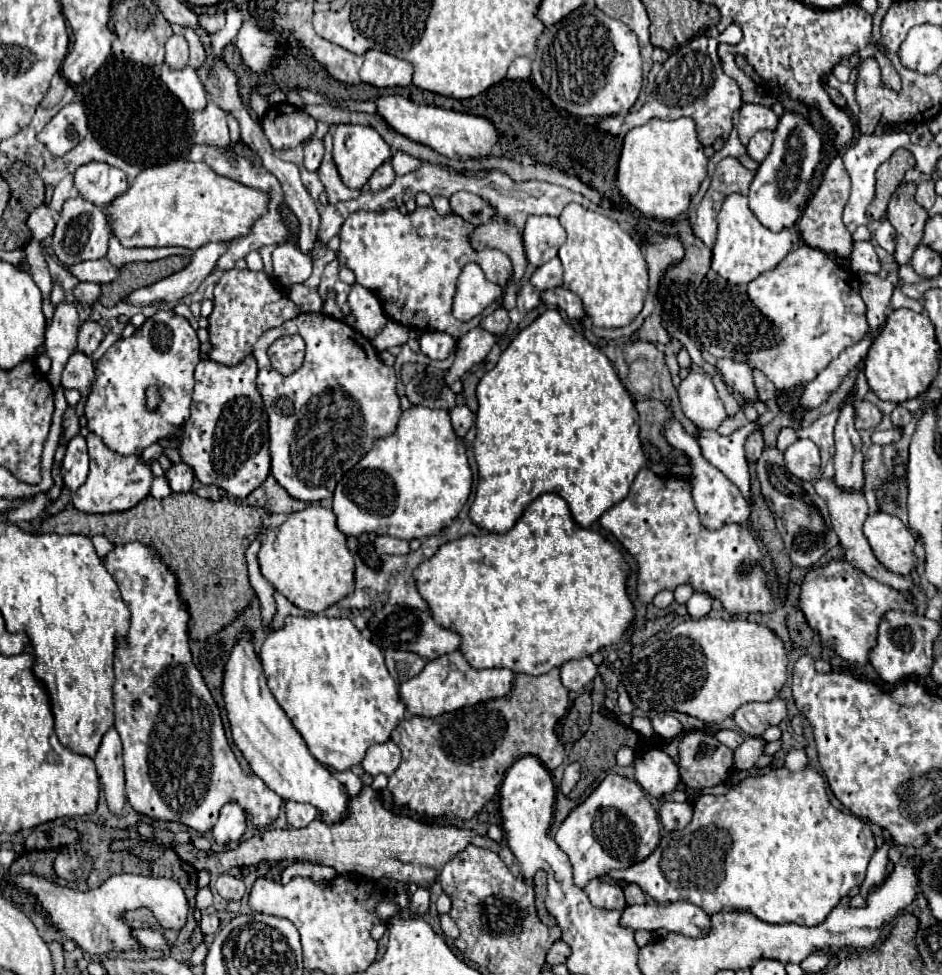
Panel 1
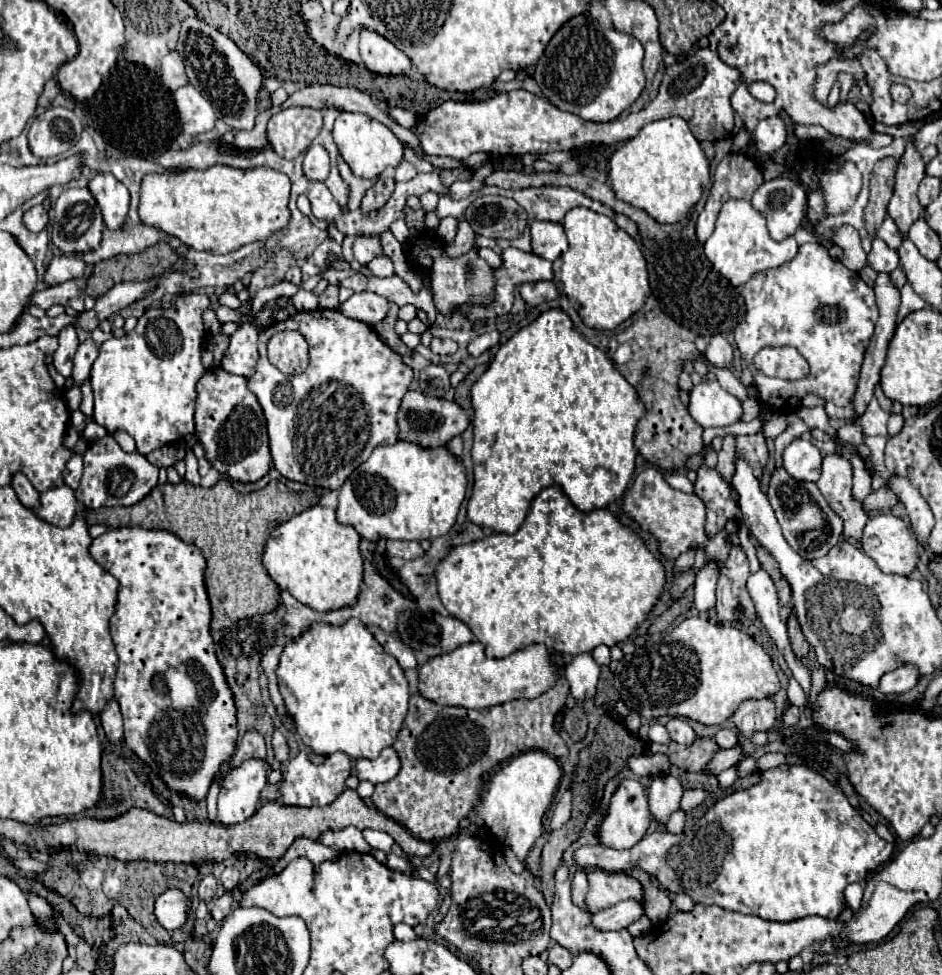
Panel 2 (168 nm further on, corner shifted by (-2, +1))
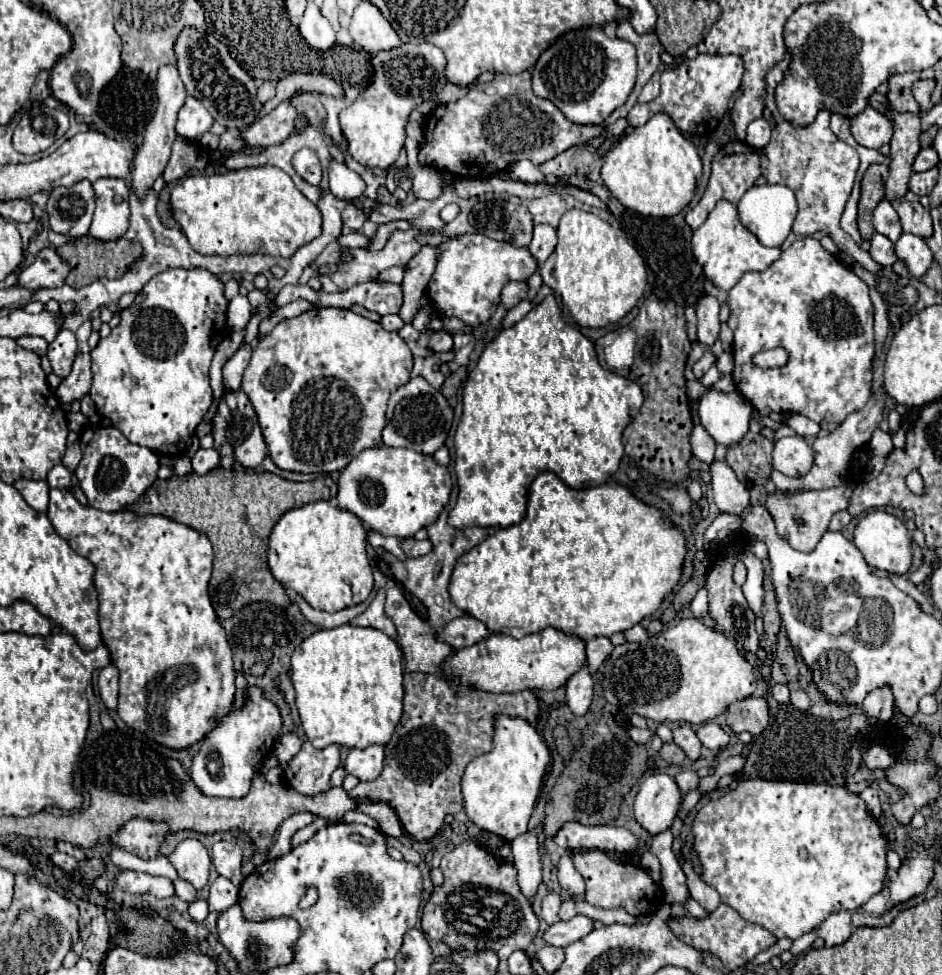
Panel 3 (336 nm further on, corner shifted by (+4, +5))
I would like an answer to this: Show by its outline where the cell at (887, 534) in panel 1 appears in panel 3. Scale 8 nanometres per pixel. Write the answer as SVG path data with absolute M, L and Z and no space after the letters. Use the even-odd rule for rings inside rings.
M869 512L865 518L859 520L855 528L855 546L861 550L863 558L869 566L885 570L889 574L907 574L911 566L911 538L905 524L887 512Z

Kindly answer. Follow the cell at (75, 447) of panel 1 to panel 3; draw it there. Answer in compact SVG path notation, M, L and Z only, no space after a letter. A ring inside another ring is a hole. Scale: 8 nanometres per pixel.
M59 464L59 466L55 466L55 468L49 472L47 484L49 484L51 488L69 488L69 486L71 486L71 472L69 472L63 464Z

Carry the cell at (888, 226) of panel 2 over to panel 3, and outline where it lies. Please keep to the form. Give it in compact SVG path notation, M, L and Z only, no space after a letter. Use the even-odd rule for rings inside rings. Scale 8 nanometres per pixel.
M881 200L873 212L873 226L879 234L887 236L891 242L897 242L897 238L901 236L901 222L897 216L895 206L889 200Z

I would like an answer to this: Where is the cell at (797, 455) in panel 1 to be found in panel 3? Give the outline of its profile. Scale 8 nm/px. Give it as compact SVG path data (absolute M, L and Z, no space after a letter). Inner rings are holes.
M789 436L775 442L773 468L787 476L803 476L813 464L813 450L801 436Z

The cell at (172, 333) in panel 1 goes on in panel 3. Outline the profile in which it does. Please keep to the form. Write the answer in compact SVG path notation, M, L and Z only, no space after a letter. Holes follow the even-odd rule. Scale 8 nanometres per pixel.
M205 268L165 270L153 276L143 290L137 292L133 304L127 310L121 310L121 322L107 338L99 340L95 350L91 350L93 386L89 396L95 402L97 412L109 418L127 440L171 458L185 454L187 440L195 434L197 424L211 406L209 364L217 346L213 344L213 338L223 338L227 330L229 300L225 298L223 288L223 282Z

